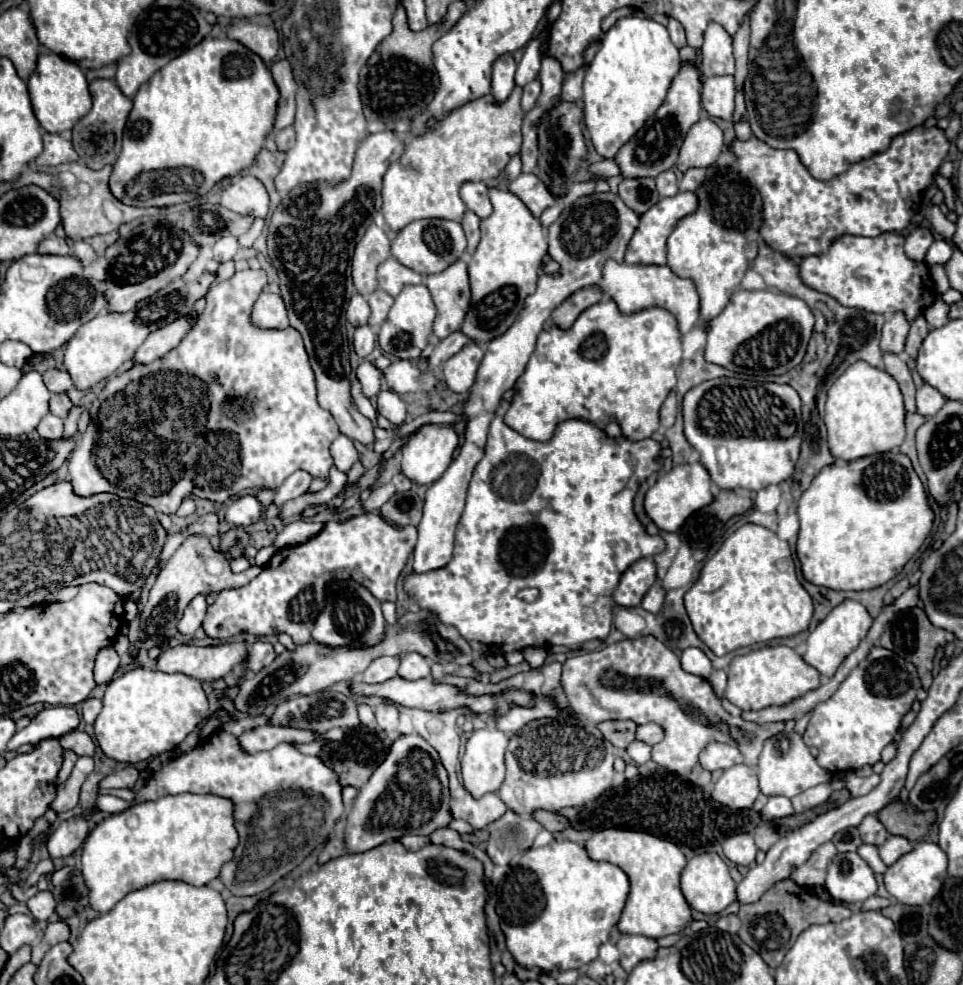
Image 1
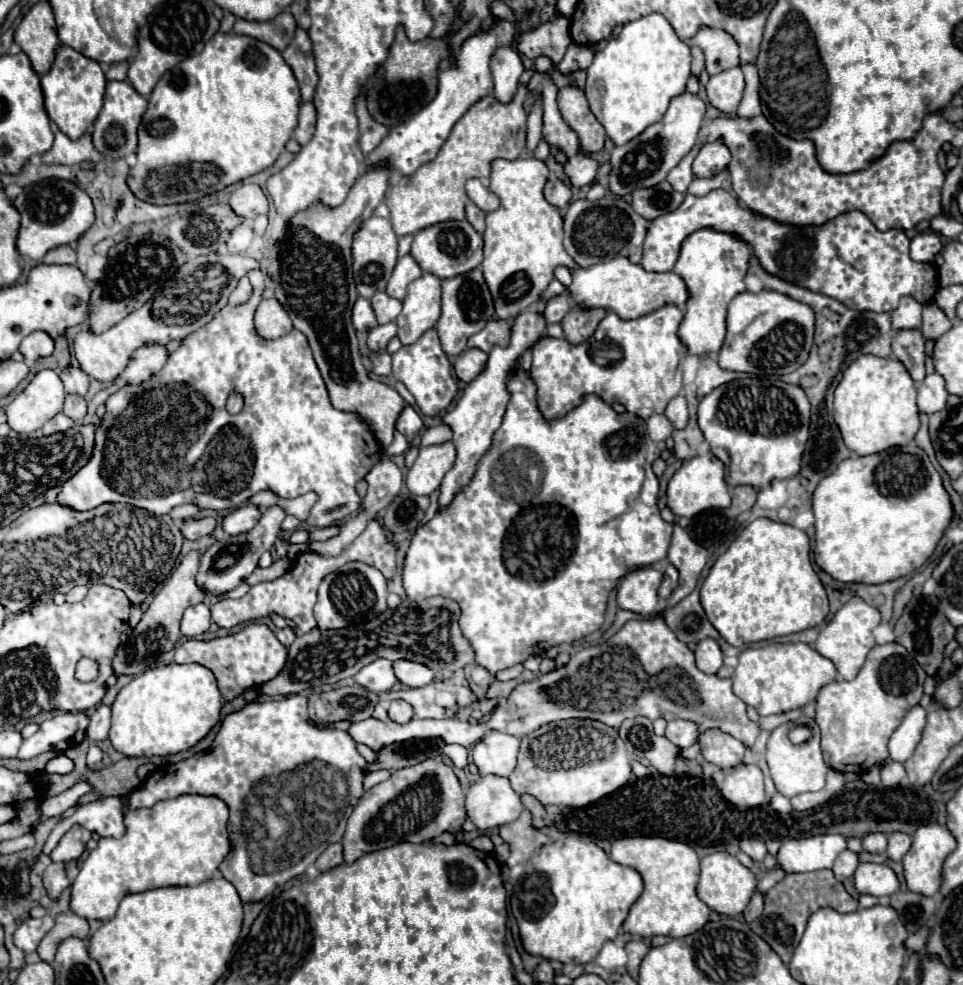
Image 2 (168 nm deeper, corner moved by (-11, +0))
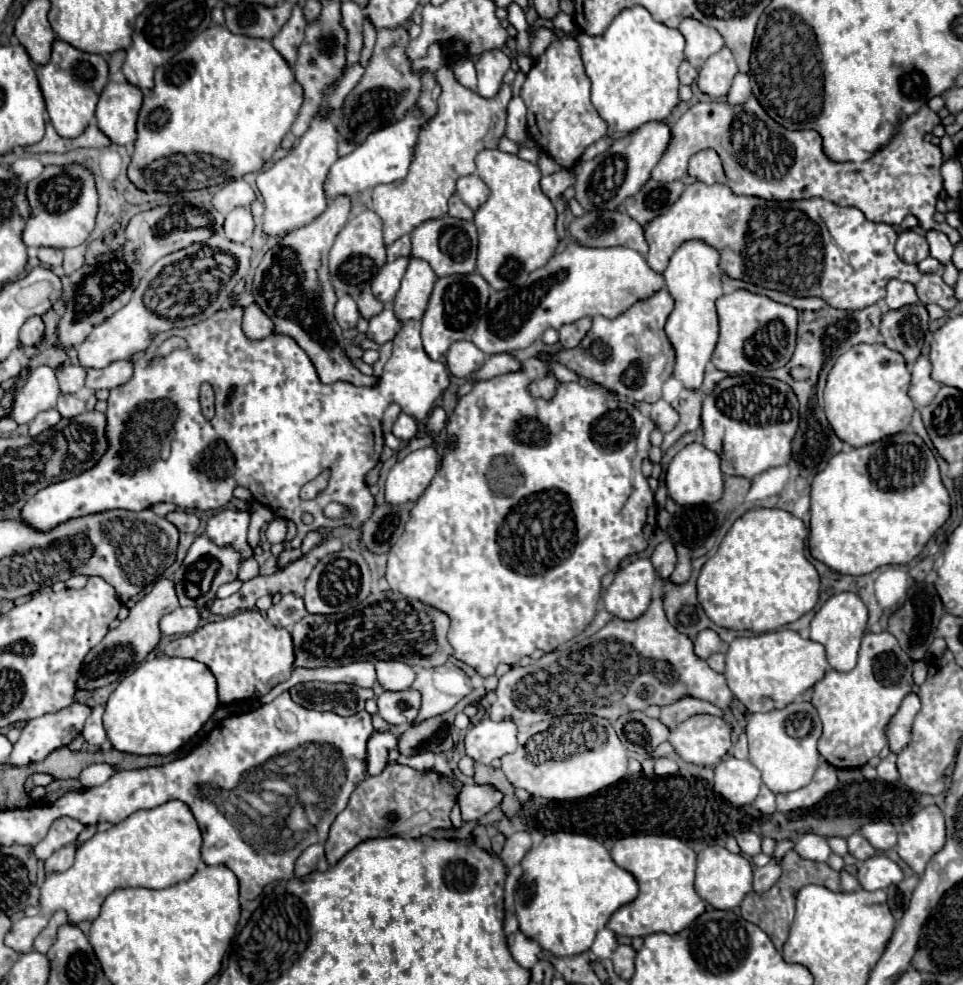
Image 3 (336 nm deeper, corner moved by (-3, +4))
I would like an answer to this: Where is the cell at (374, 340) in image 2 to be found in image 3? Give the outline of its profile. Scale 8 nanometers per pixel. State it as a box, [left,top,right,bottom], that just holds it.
[367,308,401,344]

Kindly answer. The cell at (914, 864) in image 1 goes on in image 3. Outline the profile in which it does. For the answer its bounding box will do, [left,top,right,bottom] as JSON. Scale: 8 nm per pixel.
[897,806,945,876]

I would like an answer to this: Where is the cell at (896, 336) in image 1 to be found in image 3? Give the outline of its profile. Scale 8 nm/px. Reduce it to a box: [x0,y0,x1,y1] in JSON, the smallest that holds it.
[885,280,919,310]

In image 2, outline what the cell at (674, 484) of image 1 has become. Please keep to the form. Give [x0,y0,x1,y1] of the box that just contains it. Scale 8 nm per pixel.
[667,454,731,516]

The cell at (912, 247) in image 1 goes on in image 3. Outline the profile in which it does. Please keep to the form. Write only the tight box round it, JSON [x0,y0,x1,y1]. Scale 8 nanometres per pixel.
[895,230,929,264]

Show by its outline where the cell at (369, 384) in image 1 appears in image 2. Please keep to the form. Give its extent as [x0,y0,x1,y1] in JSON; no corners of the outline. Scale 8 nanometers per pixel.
[373,352,391,376]

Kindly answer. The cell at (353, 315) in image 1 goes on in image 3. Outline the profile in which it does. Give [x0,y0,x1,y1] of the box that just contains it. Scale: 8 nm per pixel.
[335,296,361,330]

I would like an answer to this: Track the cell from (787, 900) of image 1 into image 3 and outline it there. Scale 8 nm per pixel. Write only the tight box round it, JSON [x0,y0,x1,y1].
[741,850,841,950]

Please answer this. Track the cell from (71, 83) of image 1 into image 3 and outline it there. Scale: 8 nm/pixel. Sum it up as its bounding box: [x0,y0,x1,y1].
[37,40,109,138]

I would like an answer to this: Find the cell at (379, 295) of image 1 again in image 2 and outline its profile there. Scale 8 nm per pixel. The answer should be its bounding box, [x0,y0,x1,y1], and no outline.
[371,292,401,324]

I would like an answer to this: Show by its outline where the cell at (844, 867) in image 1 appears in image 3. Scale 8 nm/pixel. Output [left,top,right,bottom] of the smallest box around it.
[857,856,903,890]

